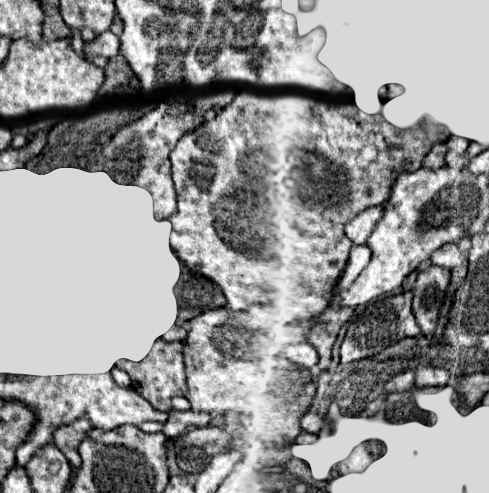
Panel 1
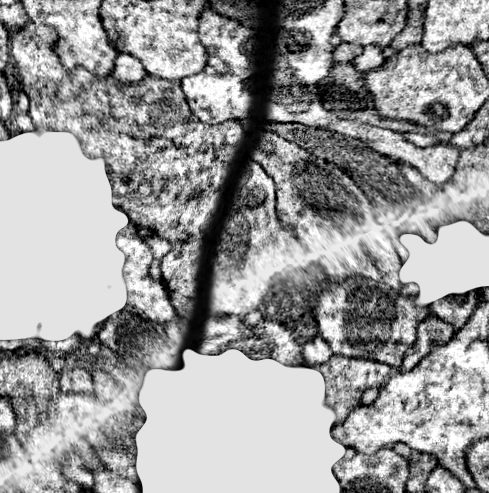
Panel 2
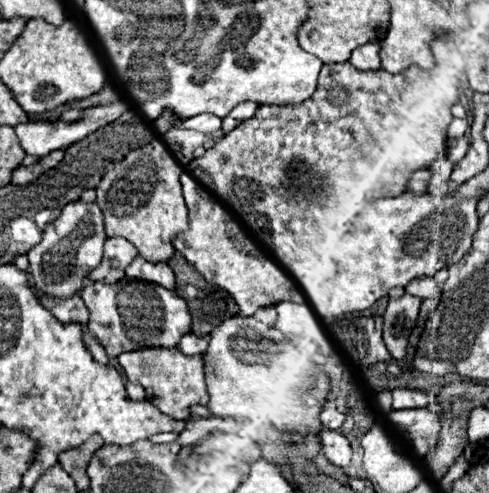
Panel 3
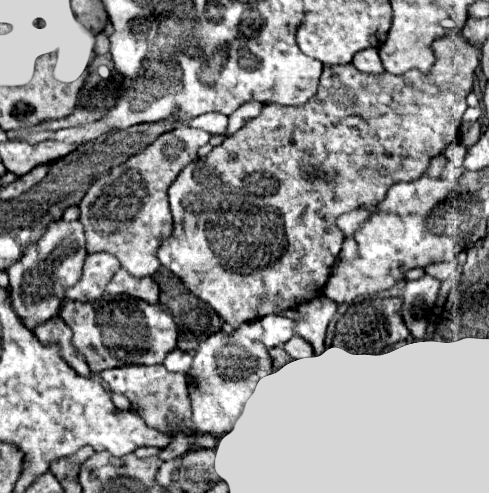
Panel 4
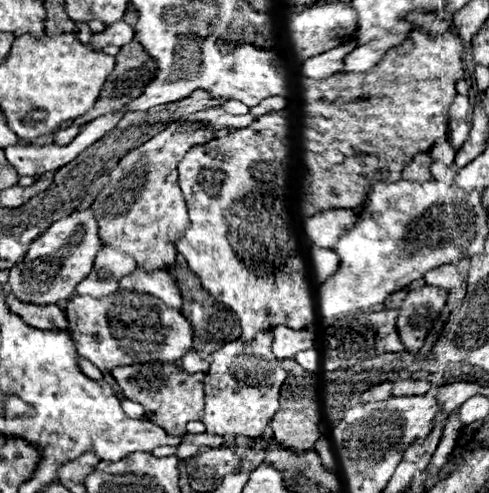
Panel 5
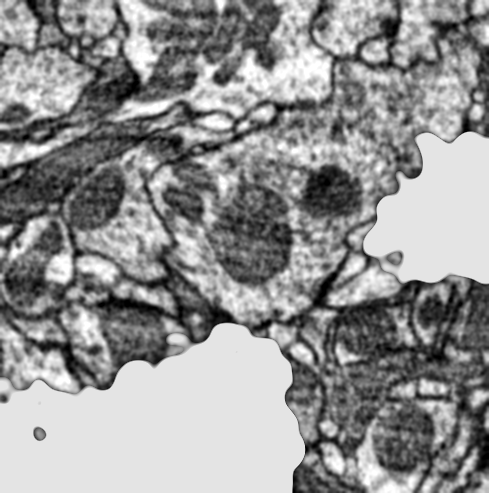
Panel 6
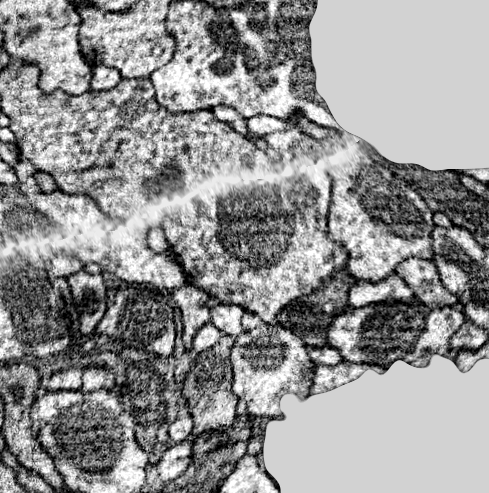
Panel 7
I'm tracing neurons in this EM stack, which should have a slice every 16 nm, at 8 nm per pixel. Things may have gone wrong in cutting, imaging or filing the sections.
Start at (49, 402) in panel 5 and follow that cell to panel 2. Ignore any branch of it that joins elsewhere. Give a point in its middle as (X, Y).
(455, 396)

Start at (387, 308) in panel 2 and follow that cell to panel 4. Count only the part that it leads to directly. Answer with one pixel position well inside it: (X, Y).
(113, 331)

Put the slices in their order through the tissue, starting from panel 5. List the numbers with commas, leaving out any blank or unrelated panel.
5, 1, 6, 3, 7, 4, 2

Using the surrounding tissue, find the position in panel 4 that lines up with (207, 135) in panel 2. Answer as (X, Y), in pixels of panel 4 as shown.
(300, 117)

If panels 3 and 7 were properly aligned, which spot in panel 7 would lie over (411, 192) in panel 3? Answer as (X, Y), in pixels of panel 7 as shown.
(54, 191)

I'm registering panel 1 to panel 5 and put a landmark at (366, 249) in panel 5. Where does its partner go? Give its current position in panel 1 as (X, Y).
(389, 238)

